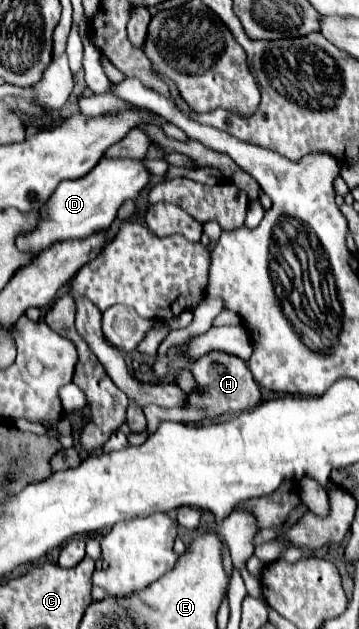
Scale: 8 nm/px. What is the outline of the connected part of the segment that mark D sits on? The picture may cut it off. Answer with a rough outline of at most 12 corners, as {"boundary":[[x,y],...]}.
{"boundary":[[103,158],[59,184],[19,248],[109,230],[149,186],[141,160]]}

